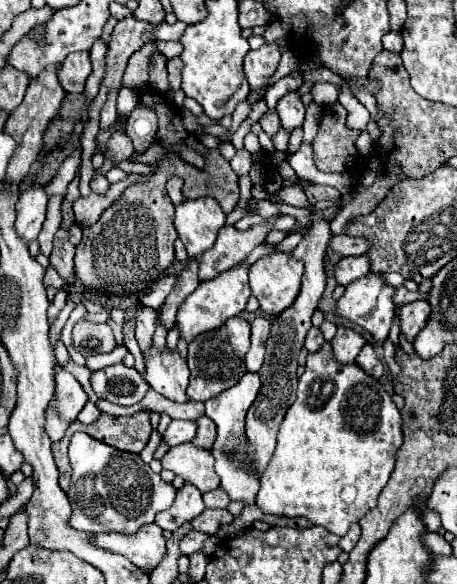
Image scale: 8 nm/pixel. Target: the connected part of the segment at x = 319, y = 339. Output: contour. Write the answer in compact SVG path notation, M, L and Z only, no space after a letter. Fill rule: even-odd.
M311 328L309 332L307 332L307 338L305 338L305 348L309 350L309 352L317 352L319 350L319 346L323 346L323 334L321 334L321 330L319 328Z

